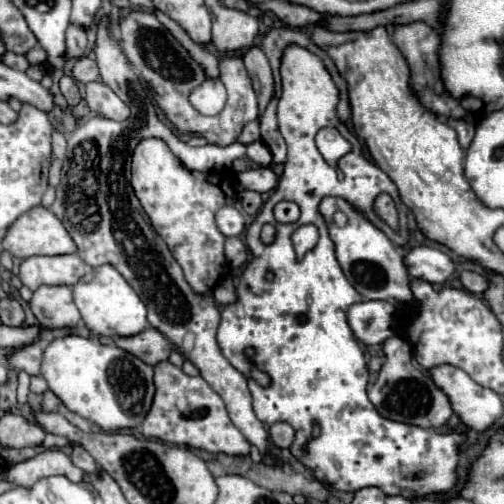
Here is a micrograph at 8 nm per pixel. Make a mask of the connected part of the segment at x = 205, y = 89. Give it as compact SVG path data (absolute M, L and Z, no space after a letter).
M207 79L191 93L191 105L203 115L217 115L227 101L225 87L219 79Z

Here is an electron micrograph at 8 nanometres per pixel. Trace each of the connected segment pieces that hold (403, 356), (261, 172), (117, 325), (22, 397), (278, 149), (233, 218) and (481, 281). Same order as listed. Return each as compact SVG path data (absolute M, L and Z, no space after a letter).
M393 335L383 343L383 351L387 355L377 383L369 389L369 399L377 407L377 411L383 417L401 421L401 423L411 423L417 427L441 427L449 421L453 415L451 401L449 397L433 383L431 375L427 371L415 369L413 367L413 353L411 351L411 341L403 335Z
M257 167L237 175L237 189L251 189L257 193L267 193L279 185L279 177L271 167Z
M113 265L93 267L73 285L73 299L75 305L93 335L105 337L123 337L123 335L137 335L147 327L147 309L139 295L131 289L131 285L123 279L123 275Z
M21 372L18 376L17 400L19 403L27 403L30 392L30 376Z
M273 99L265 113L261 115L261 141L271 149L273 153L273 163L285 163L287 159L287 145L283 141L283 135L277 127L277 115L275 115L275 101Z
M223 207L217 211L215 215L215 221L217 221L217 227L223 235L231 237L231 235L241 235L243 229L245 229L245 219L243 215L235 209L235 207Z
M461 271L459 279L461 279L463 287L465 287L467 291L475 293L475 295L483 295L483 293L485 293L485 289L489 287L487 277L485 277L485 275L481 275L481 273L477 273L477 271Z

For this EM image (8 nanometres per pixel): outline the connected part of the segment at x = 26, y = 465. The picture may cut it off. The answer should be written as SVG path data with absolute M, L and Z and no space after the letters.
M45 449L27 461L15 463L15 467L11 467L11 471L7 473L7 479L11 479L13 485L31 487L31 483L37 483L39 479L51 475L67 475L67 479L79 483L83 481L85 471L75 467L65 451Z

